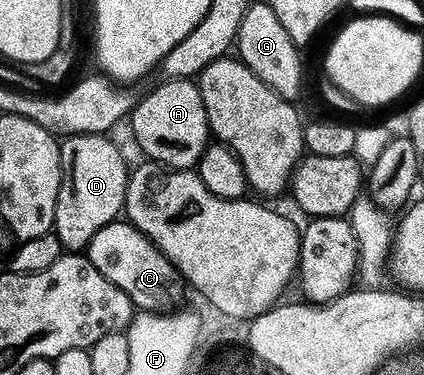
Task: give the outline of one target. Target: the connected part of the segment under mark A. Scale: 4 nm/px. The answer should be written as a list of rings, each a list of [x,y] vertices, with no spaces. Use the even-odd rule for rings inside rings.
[[[177,78],[160,80],[156,89],[148,91],[136,100],[129,114],[131,133],[143,148],[144,158],[158,163],[168,170],[194,170],[209,144],[209,130],[205,119],[205,103],[201,103],[201,91],[194,80]]]

